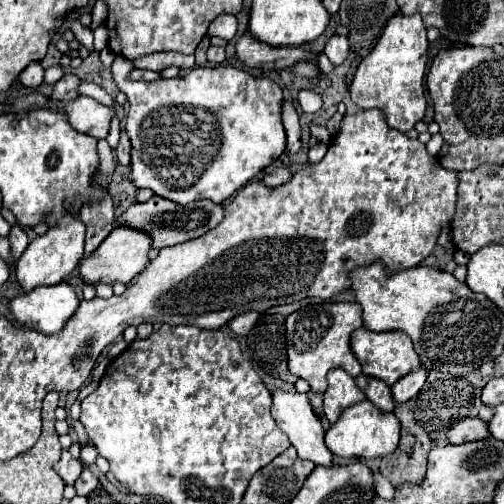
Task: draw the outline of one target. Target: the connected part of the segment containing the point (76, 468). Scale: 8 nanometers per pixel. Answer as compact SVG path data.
M63 451L61 459L59 459L53 467L55 467L57 475L59 475L67 485L73 485L73 483L79 479L81 471L83 471L81 463L79 463L75 457L71 457L69 451Z

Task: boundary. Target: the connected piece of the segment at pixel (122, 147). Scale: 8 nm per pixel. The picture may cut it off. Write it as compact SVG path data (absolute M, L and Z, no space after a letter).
M125 133L121 135L121 141L119 141L119 147L115 149L115 153L117 153L117 161L121 165L129 165L131 163L131 141L129 141L129 137Z

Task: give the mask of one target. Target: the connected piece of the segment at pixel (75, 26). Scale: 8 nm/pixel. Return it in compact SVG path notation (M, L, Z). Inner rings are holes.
M77 20L71 21L70 26L71 31L74 33L76 40L84 45L89 51L93 51L93 32L89 29L89 27L83 26Z

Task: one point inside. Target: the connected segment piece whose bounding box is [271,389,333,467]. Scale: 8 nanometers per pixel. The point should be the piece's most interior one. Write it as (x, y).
(292, 413)

